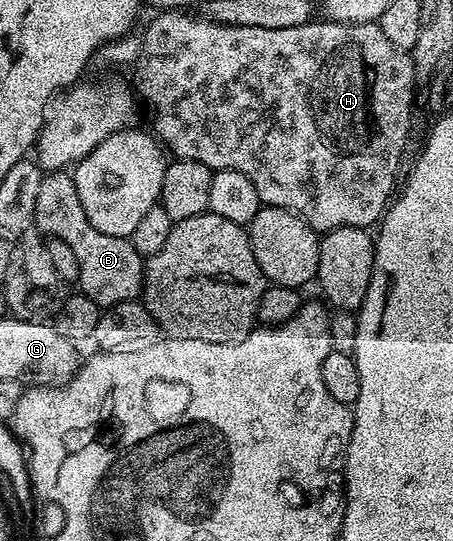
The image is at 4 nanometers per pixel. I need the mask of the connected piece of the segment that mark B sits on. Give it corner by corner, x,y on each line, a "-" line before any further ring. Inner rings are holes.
68,170
50,171
44,176
35,202
34,223
42,236
63,241
75,252
79,260
76,286
80,294
90,298
101,309
137,299
142,294
145,286
143,256
133,248
129,239
99,233
99,229
87,221
83,201
79,201
75,181

